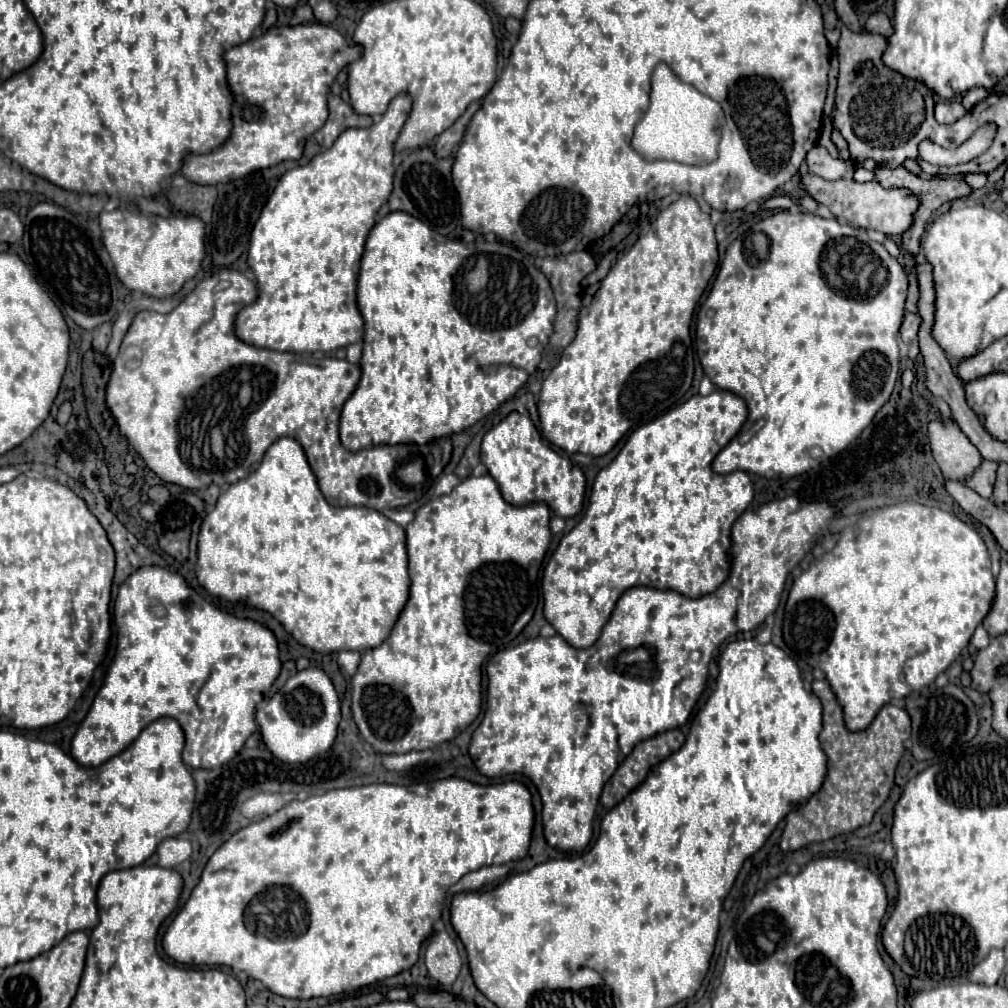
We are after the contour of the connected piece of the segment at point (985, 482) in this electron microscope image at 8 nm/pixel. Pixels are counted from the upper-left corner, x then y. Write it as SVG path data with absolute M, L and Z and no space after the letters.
M983 460L981 468L965 480L965 484L969 488L973 488L979 496L983 498L991 498L993 496L993 484L995 484L995 478L997 478L997 462L987 462Z

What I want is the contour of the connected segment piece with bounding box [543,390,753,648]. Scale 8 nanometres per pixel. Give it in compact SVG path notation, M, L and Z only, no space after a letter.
M715 390L709 396L697 394L697 396L689 398L685 404L681 404L681 406L673 408L671 412L667 412L665 416L661 416L661 418L657 418L657 420L653 420L649 424L643 424L631 431L625 446L617 454L617 458L607 468L603 468L597 474L593 490L591 490L589 506L587 506L587 512L583 516L583 520L569 534L565 534L561 538L557 550L551 556L551 562L547 562L545 572L543 572L543 598L545 598L543 612L545 612L545 618L571 646L575 646L575 648L589 648L589 646L595 644L595 640L599 638L603 626L607 624L607 620L609 620L609 616L611 616L611 612L615 608L615 602L619 600L619 596L627 588L649 586L649 588L659 588L659 590L677 590L677 592L681 592L685 596L697 598L697 596L715 592L729 578L729 572L731 572L731 562L729 562L731 528L733 528L735 520L751 504L751 500L753 500L753 484L751 484L748 473L744 471L735 471L730 474L717 474L717 472L713 472L711 462L719 454L719 450L723 446L727 446L727 442L741 430L745 418L747 418L747 404L737 394L733 394L729 390Z

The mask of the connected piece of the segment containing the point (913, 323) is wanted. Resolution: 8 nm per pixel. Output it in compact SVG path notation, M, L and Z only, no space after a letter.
M907 314L905 322L901 326L901 340L909 346L909 358L911 360L915 360L917 354L919 354L919 344L917 344L919 322L921 322L921 318L917 314Z

